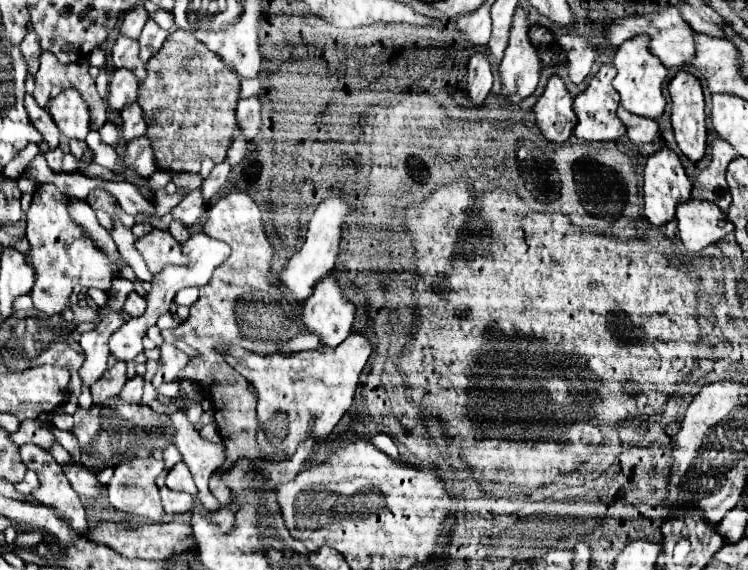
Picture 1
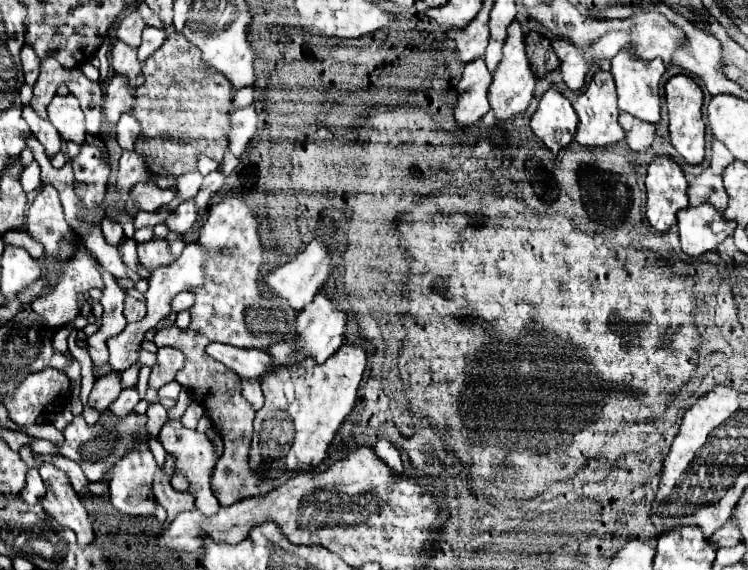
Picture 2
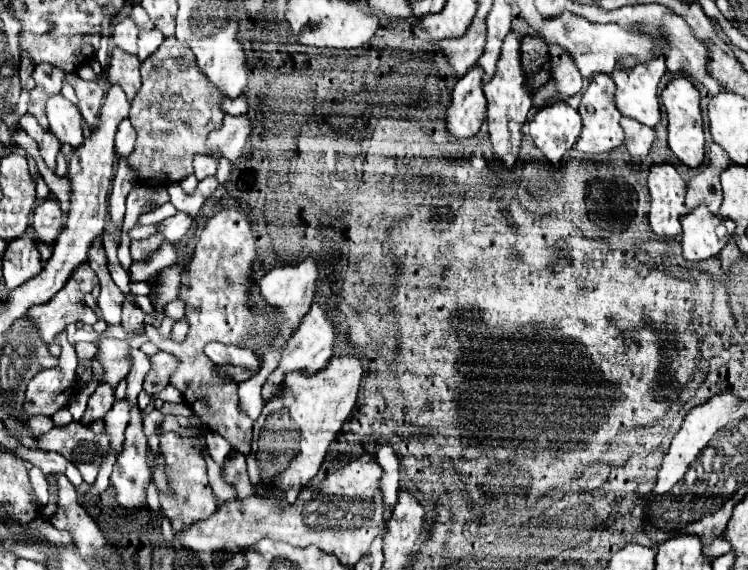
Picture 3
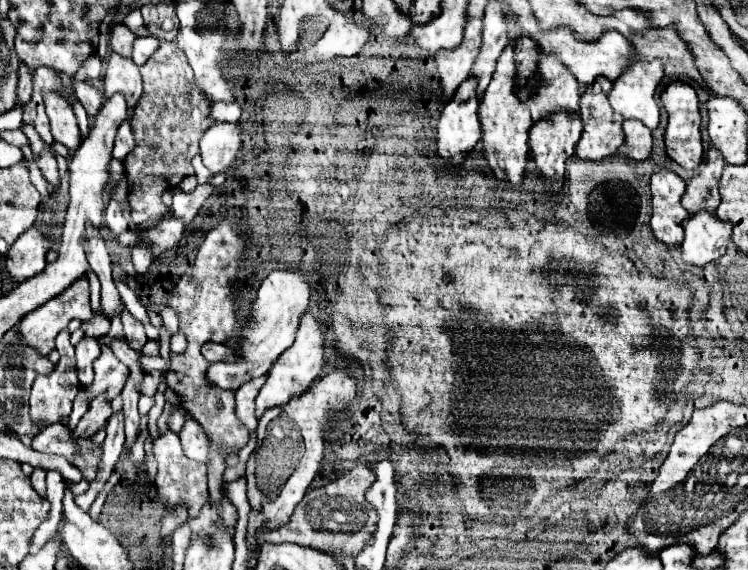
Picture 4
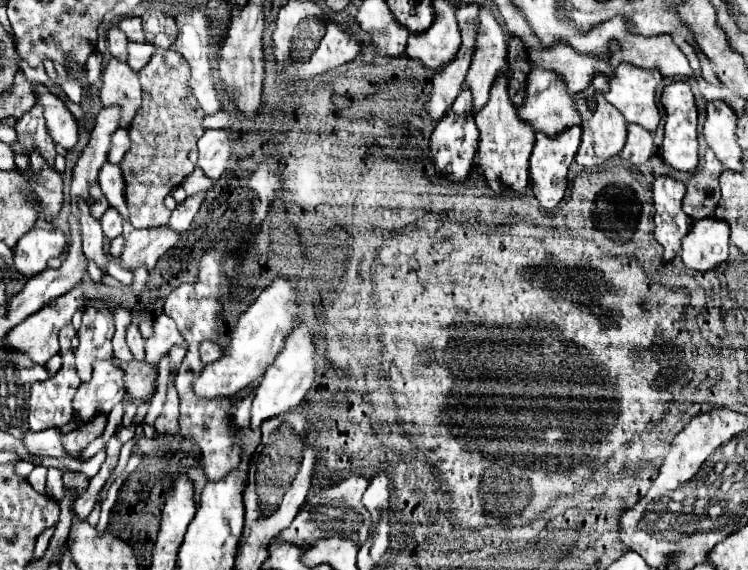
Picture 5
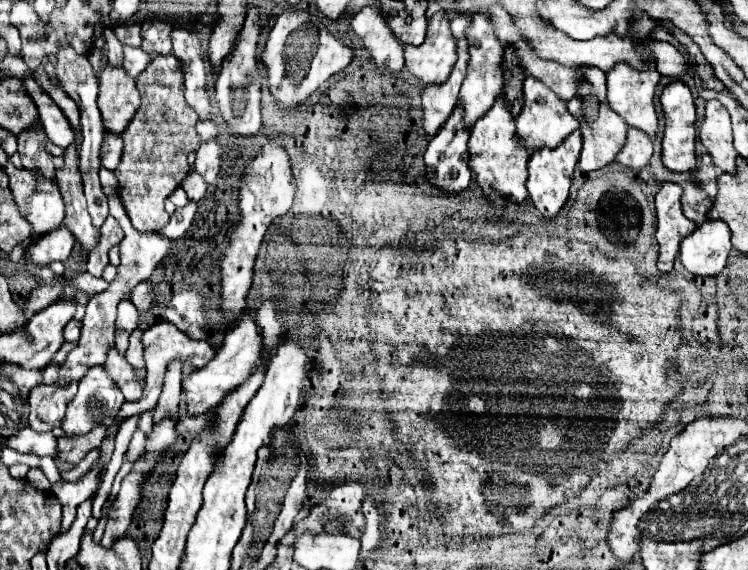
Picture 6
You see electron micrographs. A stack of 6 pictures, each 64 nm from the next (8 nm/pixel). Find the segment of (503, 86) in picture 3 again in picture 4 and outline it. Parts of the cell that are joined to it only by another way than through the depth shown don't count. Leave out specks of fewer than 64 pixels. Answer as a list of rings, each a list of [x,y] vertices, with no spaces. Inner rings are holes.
[[[510,42],[496,66],[496,72],[492,76],[492,82],[482,94],[482,108],[480,108],[480,120],[482,120],[482,142],[478,144],[478,150],[482,150],[488,158],[488,166],[492,168],[494,176],[500,180],[510,180],[512,184],[518,184],[524,174],[526,158],[528,158],[528,130],[532,124],[530,108],[524,104],[516,92],[516,60],[514,60],[514,42]]]

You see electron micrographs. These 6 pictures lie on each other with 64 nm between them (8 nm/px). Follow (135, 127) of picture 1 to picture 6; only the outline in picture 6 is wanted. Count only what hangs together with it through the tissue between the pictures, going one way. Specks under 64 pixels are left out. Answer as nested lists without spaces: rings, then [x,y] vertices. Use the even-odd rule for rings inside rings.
[[[110,134],[110,136],[104,136],[104,144],[106,144],[106,148],[102,148],[102,152],[100,152],[102,166],[108,170],[116,170],[118,160],[122,160],[124,140],[120,134]]]

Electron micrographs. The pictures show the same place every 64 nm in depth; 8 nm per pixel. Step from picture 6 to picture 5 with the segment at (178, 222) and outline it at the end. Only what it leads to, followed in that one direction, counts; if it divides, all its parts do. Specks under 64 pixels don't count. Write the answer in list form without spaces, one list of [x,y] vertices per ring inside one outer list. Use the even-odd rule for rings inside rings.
[[[198,192],[194,196],[186,196],[184,202],[176,204],[168,226],[174,228],[174,230],[178,230],[178,232],[186,232],[188,226],[190,226],[190,222],[192,222],[192,218],[196,216],[196,212],[198,212],[204,196],[206,196],[206,192]]]

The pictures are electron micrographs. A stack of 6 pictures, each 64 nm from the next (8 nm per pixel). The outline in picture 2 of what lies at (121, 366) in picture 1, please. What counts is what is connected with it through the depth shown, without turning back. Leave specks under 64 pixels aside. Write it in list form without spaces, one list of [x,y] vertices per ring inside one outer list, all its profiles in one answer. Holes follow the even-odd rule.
[[[110,372],[94,382],[94,388],[90,392],[90,406],[96,408],[98,412],[104,412],[122,392],[122,374],[120,372]]]

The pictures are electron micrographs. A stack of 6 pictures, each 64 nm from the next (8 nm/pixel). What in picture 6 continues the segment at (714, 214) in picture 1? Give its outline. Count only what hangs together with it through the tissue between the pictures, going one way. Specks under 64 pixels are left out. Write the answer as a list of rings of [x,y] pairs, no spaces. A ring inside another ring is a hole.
[[[722,220],[702,222],[680,244],[680,258],[694,276],[718,276],[732,250],[730,228]]]

